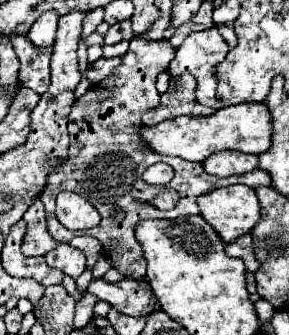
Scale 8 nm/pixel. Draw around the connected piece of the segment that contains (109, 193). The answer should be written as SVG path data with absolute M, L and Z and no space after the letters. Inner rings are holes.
M133 38L127 54L123 56L123 64L109 74L99 84L93 84L87 94L83 94L69 112L69 158L61 160L59 166L49 174L49 182L45 184L45 190L41 192L41 202L47 210L47 228L51 236L59 242L69 242L73 236L87 234L95 236L101 246L105 248L105 256L113 262L113 266L123 274L131 278L145 276L147 262L141 250L141 244L135 238L135 226L141 220L147 218L167 218L173 220L177 216L191 216L197 210L197 198L205 192L211 192L215 188L223 188L229 184L245 184L251 188L259 186L271 186L269 172L255 168L241 176L211 176L203 170L199 162L181 160L175 156L163 156L153 154L153 150L145 150L141 146L141 138L137 138L137 126L141 126L141 118L147 110L157 108L159 92L155 88L155 80L161 72L169 68L169 62L173 60L175 48L169 40L145 40L145 38ZM155 162L165 162L173 166L175 176L165 188L173 188L181 194L181 200L173 210L157 210L151 206L151 200L155 194L161 192L161 186L147 184L141 174ZM63 190L75 192L83 196L87 202L91 202L99 214L101 224L91 230L67 230L55 216L55 196ZM115 212L123 212L123 220L117 222L113 218Z

